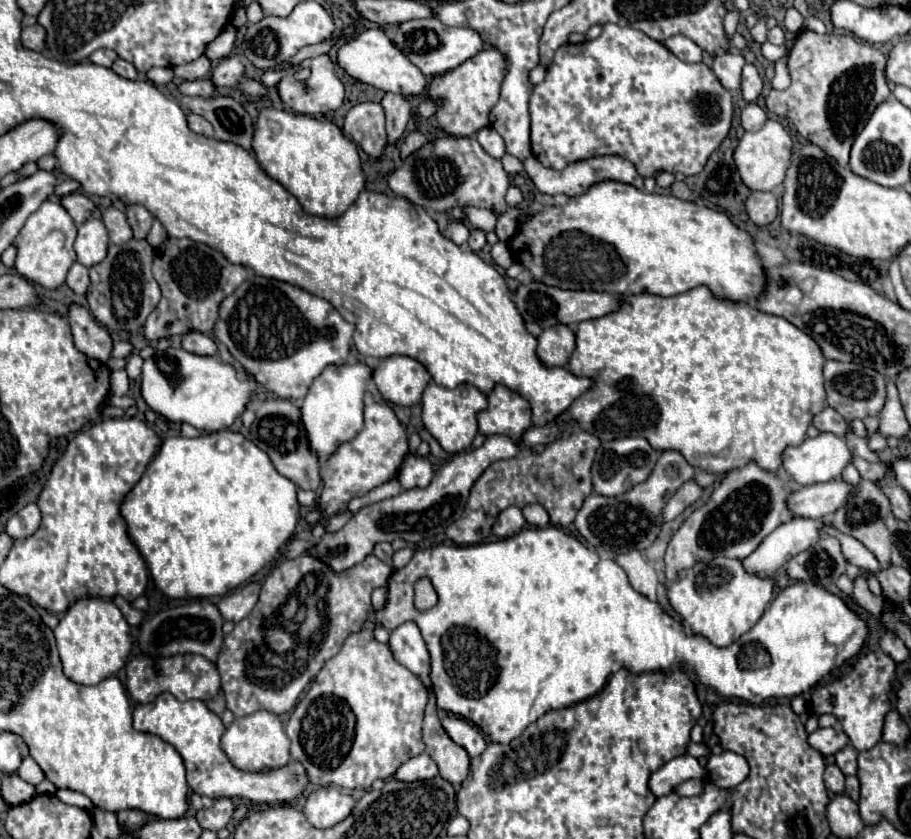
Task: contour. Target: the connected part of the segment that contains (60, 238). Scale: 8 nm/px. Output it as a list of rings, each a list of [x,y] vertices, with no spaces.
[[[46,200],[24,224],[20,234],[14,240],[14,246],[18,250],[16,254],[16,270],[22,274],[26,280],[40,284],[48,290],[58,288],[66,280],[66,272],[76,260],[76,252],[72,248],[76,238],[76,226],[68,212],[52,200]]]

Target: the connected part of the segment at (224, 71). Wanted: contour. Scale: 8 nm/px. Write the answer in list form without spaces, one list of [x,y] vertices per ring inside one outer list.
[[[230,54],[218,62],[212,70],[212,82],[218,88],[232,88],[244,78],[244,60],[240,54]]]

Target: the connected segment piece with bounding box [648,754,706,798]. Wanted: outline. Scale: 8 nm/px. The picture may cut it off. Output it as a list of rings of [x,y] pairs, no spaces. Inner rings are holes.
[[[682,754],[674,760],[670,760],[668,764],[660,766],[650,776],[648,786],[652,788],[652,794],[656,798],[660,798],[660,796],[666,796],[668,792],[672,792],[676,784],[690,780],[690,778],[704,778],[704,776],[706,776],[706,770],[698,764],[698,760],[694,756]]]

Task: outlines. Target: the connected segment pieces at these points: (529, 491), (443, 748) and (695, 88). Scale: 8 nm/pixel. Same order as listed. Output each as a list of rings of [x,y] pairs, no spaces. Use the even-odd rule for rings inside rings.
[[[572,430],[570,434],[550,442],[542,454],[536,454],[530,448],[522,448],[514,458],[490,464],[474,482],[462,518],[448,526],[446,536],[458,546],[480,544],[488,540],[494,520],[502,510],[508,506],[524,508],[526,504],[534,502],[542,502],[554,526],[568,526],[574,522],[584,498],[592,494],[590,466],[598,446],[600,440],[596,436],[584,430]]]
[[[430,694],[428,704],[426,704],[422,740],[426,744],[426,752],[438,764],[440,776],[444,780],[448,780],[452,784],[460,784],[468,776],[470,756],[468,756],[468,752],[464,752],[464,748],[460,748],[456,742],[452,742],[452,738],[440,726],[434,694]]]
[[[604,24],[602,34],[596,40],[561,46],[548,68],[546,80],[534,86],[530,98],[532,152],[544,166],[554,170],[562,170],[570,162],[584,160],[590,156],[616,154],[630,160],[644,178],[652,176],[656,170],[666,170],[670,174],[682,172],[684,176],[694,176],[704,170],[710,154],[728,136],[732,112],[734,110],[730,92],[718,82],[718,78],[706,64],[682,62],[672,56],[672,52],[668,52],[664,44],[648,38],[644,32],[630,26],[622,28],[616,24]],[[592,78],[596,84],[596,92],[610,92],[606,98],[594,98],[590,94]]]

